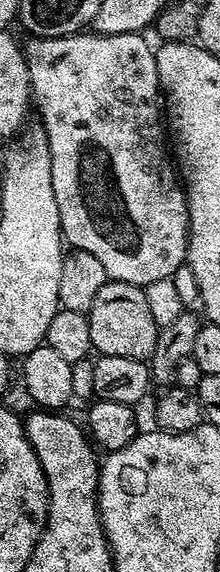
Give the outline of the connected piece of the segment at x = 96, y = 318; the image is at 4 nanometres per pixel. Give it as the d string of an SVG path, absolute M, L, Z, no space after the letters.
M106 281L102 288L98 288L98 296L94 296L94 304L90 304L87 315L90 340L97 355L151 359L156 347L158 327L154 324L154 316L150 316L150 308L146 305L144 287L129 282Z

